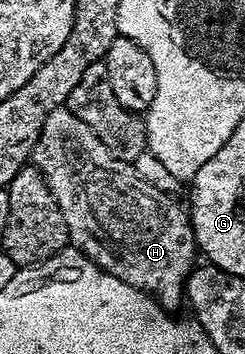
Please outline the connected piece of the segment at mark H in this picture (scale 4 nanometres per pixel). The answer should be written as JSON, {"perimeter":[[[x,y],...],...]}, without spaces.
{"perimeter":[[[68,107],[47,115],[47,123],[43,123],[43,131],[39,131],[39,139],[33,148],[31,164],[41,172],[63,211],[72,248],[91,259],[104,273],[115,275],[115,279],[123,279],[123,283],[154,297],[164,309],[177,311],[183,305],[185,282],[195,268],[193,256],[198,256],[199,250],[190,214],[186,206],[184,209],[176,201],[176,196],[147,183],[130,162],[115,159],[115,155],[103,147],[103,139],[99,139],[99,135],[95,135],[95,131],[91,131],[91,127]]]}

